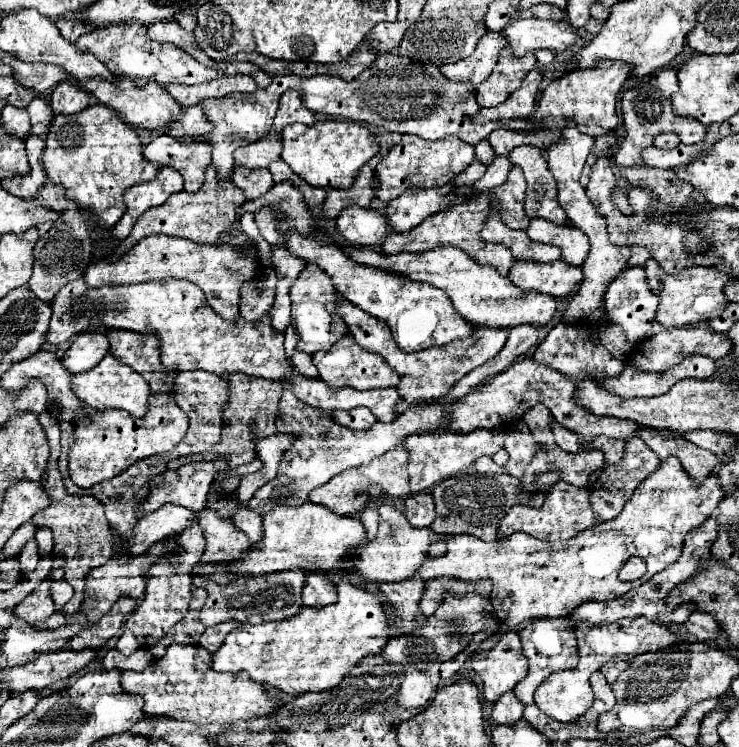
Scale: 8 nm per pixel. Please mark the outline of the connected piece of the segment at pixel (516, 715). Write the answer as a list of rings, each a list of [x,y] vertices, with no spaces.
[[[510,691],[508,695],[502,695],[492,709],[492,719],[500,725],[510,725],[516,723],[524,713],[524,703],[516,699],[516,695]]]

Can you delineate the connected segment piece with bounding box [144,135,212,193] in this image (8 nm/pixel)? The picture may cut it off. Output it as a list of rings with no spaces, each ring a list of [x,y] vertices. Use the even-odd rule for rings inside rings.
[[[160,135],[154,137],[150,145],[144,147],[144,157],[154,163],[156,167],[174,167],[182,177],[184,177],[184,191],[186,193],[196,193],[202,183],[204,183],[204,171],[210,165],[210,153],[212,149],[206,143],[200,143],[198,139],[174,139],[170,135]]]

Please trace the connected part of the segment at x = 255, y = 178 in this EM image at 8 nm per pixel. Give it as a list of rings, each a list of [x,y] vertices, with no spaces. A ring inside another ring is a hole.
[[[236,165],[236,171],[234,171],[232,181],[244,193],[246,199],[258,199],[260,195],[268,193],[274,187],[270,169],[252,171],[252,169],[246,169],[246,167]]]

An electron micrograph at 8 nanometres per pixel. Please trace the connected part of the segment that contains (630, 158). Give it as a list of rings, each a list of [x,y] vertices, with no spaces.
[[[666,67],[662,71],[658,71],[656,75],[646,77],[642,83],[630,87],[624,95],[622,95],[622,121],[624,121],[624,129],[626,129],[626,137],[622,139],[620,149],[614,155],[614,161],[618,167],[640,167],[644,165],[642,159],[642,151],[654,145],[654,137],[660,133],[676,133],[680,137],[682,143],[690,145],[690,143],[700,143],[706,135],[706,127],[690,117],[680,117],[674,113],[670,97],[664,99],[664,95],[672,95],[672,91],[676,91],[678,87],[678,79],[676,79],[676,71]]]

